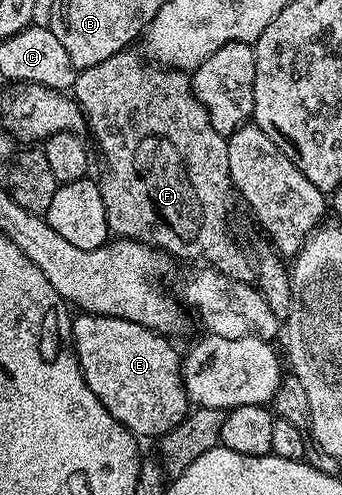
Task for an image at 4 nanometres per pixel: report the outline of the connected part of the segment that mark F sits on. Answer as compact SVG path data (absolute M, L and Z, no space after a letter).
M125 50L114 54L114 58L106 58L98 66L82 68L76 74L76 86L74 99L84 112L87 131L92 131L100 152L104 155L104 180L99 181L102 202L106 206L106 218L108 219L108 231L117 237L127 240L141 240L153 247L162 250L173 250L172 248L196 248L200 256L205 256L207 263L215 268L217 272L226 274L235 280L241 280L244 284L252 284L255 281L256 264L248 257L248 252L232 237L228 229L228 192L233 191L232 179L230 178L230 162L228 161L228 141L225 136L218 134L214 126L210 124L210 114L198 102L198 98L192 92L192 81L189 73L181 72L179 68L166 68L149 62L139 51Z

